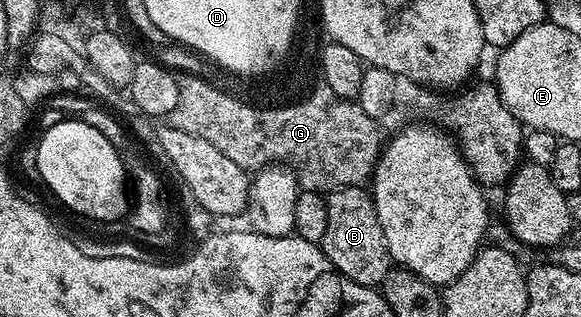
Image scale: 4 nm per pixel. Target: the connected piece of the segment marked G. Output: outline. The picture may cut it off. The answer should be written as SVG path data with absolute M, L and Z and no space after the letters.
M199 76L182 77L179 80L179 101L171 111L169 120L181 130L196 132L201 138L213 142L221 154L227 155L237 166L248 170L265 168L276 162L286 162L297 173L299 187L305 192L326 194L336 188L357 188L366 185L374 177L375 164L385 143L385 135L379 129L380 121L370 116L355 100L342 100L326 86L315 86L314 96L294 102L283 102L280 108L254 108L219 88L214 88Z

